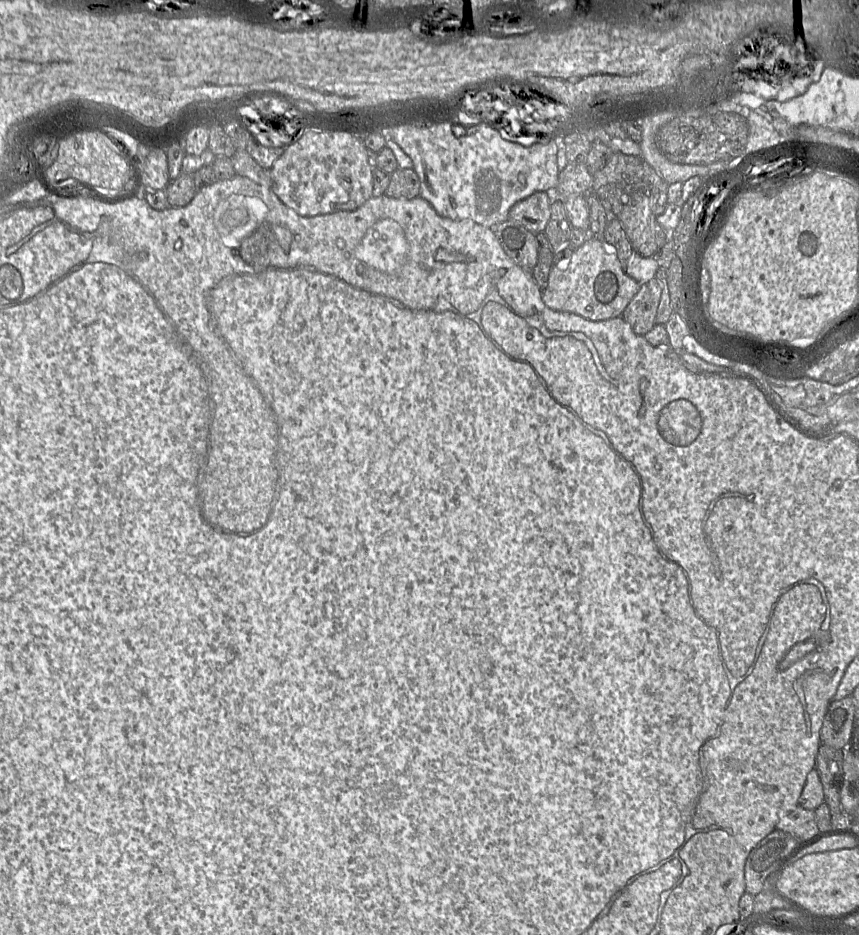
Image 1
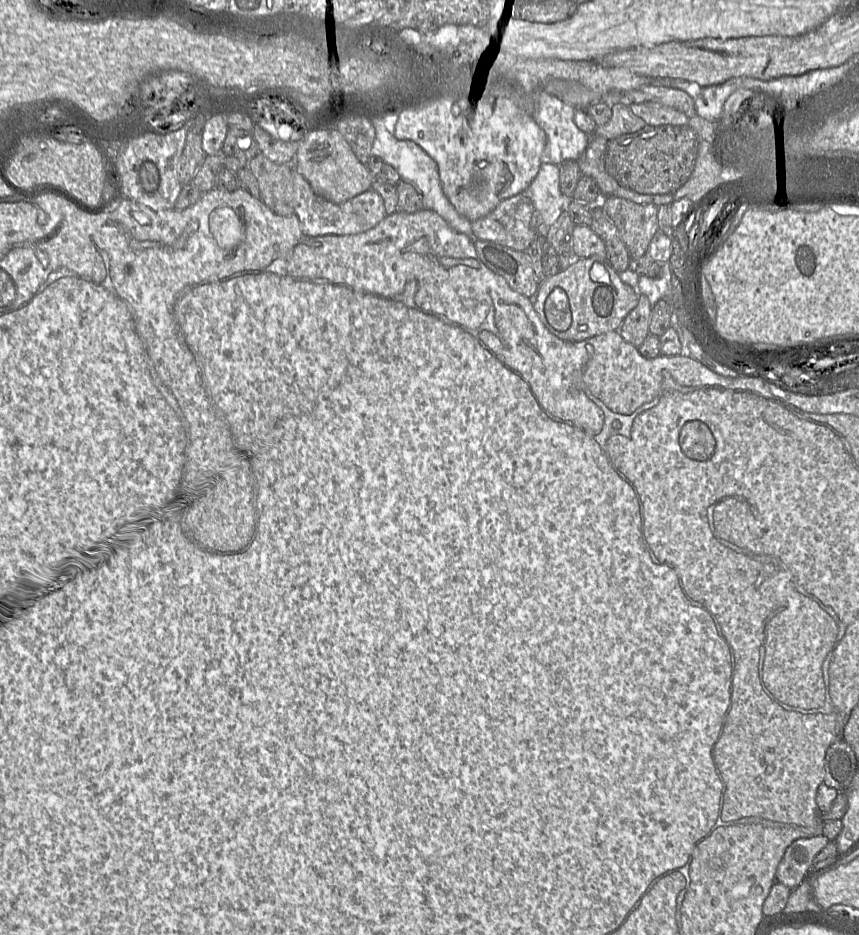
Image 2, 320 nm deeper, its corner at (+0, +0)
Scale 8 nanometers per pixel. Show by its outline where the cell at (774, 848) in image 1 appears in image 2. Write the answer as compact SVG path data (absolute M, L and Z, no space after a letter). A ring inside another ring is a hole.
M823 835L795 840L786 849L777 871L776 882L796 889L812 870L816 855L829 843Z

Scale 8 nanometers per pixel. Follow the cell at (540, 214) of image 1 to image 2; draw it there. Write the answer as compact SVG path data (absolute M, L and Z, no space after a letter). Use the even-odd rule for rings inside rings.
M525 194L502 201L486 216L473 221L479 240L492 241L517 251L526 251L538 235L531 228L534 207Z

